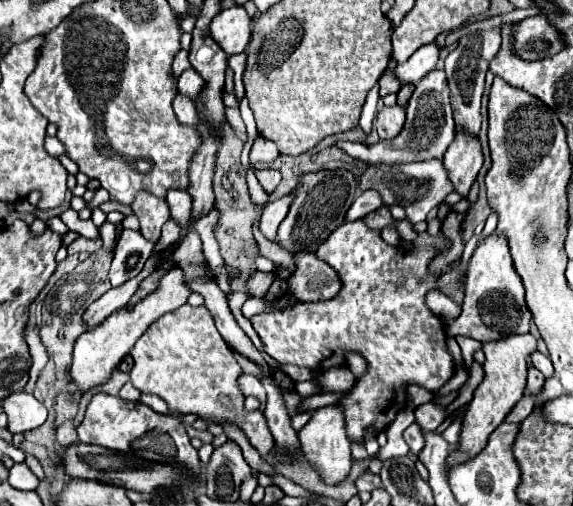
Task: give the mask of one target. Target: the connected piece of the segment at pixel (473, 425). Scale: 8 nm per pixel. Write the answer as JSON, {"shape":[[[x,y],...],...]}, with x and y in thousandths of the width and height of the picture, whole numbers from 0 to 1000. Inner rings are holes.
{"shape":[[[928,660],[887,664],[869,676],[845,676],[841,692],[848,700],[845,751],[827,771],[827,787],[810,814],[806,846],[799,858],[799,877],[778,905],[778,925],[789,925],[803,913],[817,913],[820,905],[827,905],[827,897],[834,897],[848,881],[848,870],[862,854],[862,846],[880,834],[880,826],[897,806],[897,798],[914,783],[918,731],[921,731],[918,711],[935,692],[935,668]]]}

